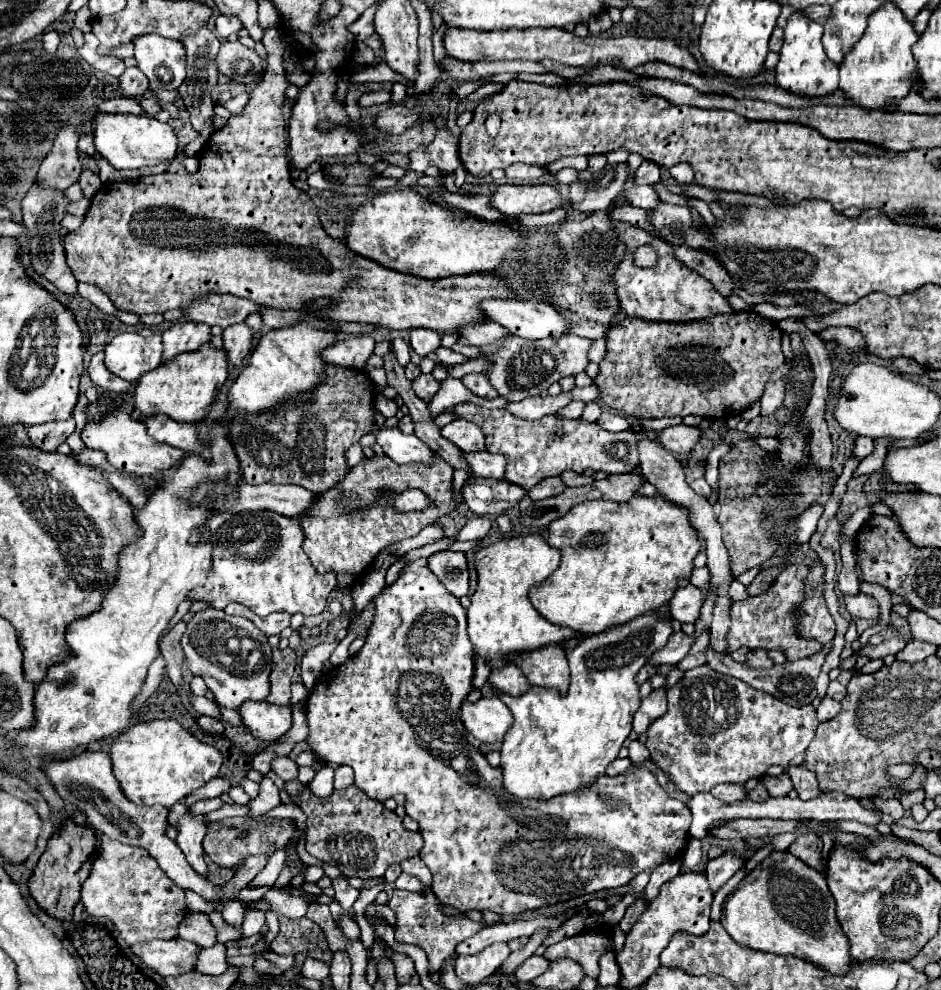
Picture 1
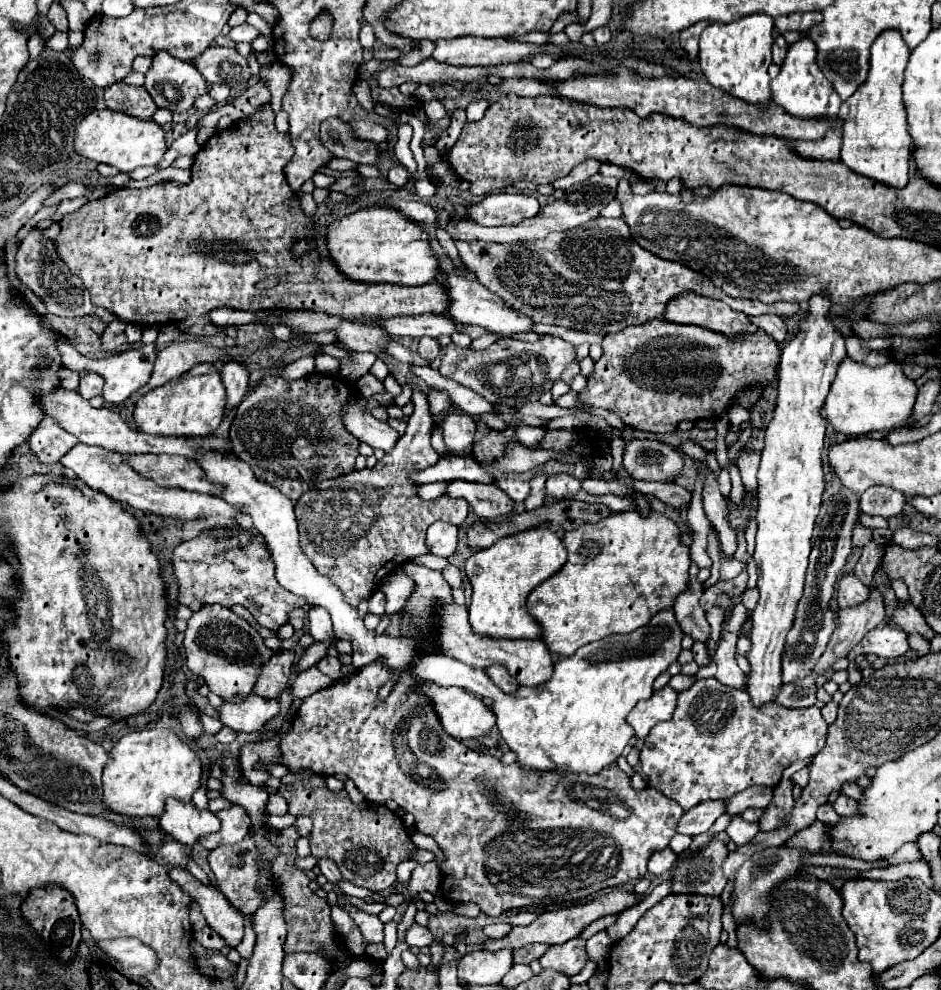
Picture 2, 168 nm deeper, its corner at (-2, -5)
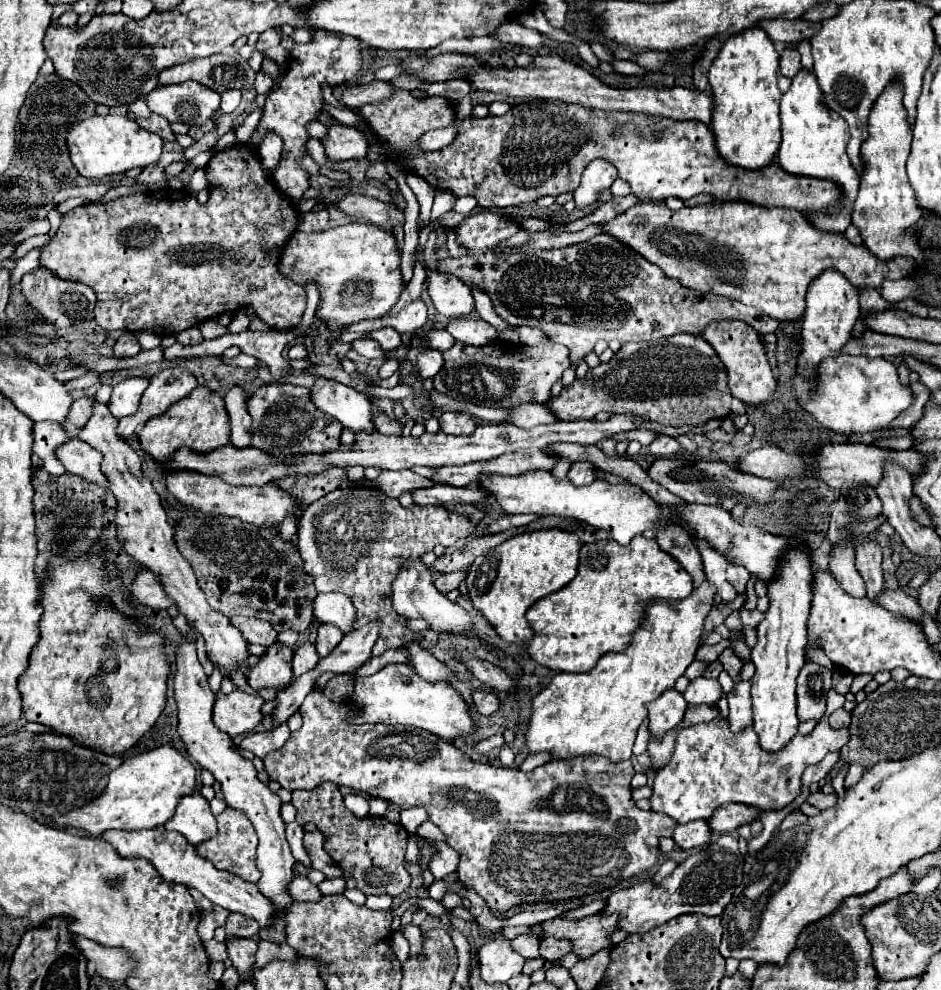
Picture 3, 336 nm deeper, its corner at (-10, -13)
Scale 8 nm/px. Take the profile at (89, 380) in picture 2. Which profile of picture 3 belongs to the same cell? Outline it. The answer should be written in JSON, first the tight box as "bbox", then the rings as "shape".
{"bbox":[62,397,94,439],"shape":[[[80,397],[80,399],[76,399],[76,401],[70,405],[70,411],[68,411],[68,415],[66,415],[66,421],[62,423],[62,427],[64,427],[64,431],[66,431],[66,435],[68,435],[70,439],[78,437],[80,427],[84,427],[86,421],[90,419],[90,403],[94,403],[94,399],[90,399],[90,397]]]}

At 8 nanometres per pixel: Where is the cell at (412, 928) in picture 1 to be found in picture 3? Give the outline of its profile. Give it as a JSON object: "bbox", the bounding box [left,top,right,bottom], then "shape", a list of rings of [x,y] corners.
{"bbox":[512,937,540,959],"shape":[[[518,937],[512,941],[514,949],[518,949],[518,953],[524,957],[524,959],[538,959],[540,957],[540,951],[538,951],[538,937]]]}

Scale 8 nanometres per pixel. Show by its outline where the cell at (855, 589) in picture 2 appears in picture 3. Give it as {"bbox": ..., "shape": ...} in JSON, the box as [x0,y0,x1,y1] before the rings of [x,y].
{"bbox":[828,541,866,597],"shape":[[[840,541],[830,549],[828,569],[832,577],[854,597],[866,597],[866,585],[854,567],[854,547],[850,541]]]}

